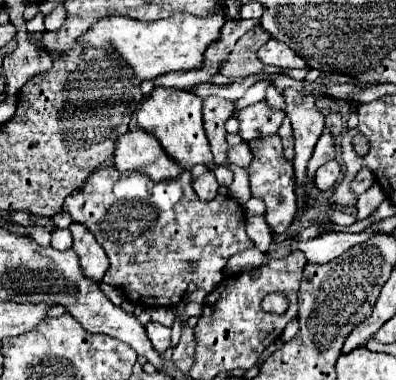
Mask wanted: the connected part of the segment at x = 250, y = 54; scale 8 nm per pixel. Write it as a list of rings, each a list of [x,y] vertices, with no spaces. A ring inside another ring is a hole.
[[[257,25],[253,31],[247,31],[235,45],[233,53],[229,55],[229,61],[221,65],[221,73],[227,77],[247,77],[255,75],[257,71],[263,69],[263,63],[257,59],[257,51],[263,43],[267,43],[271,35]]]

